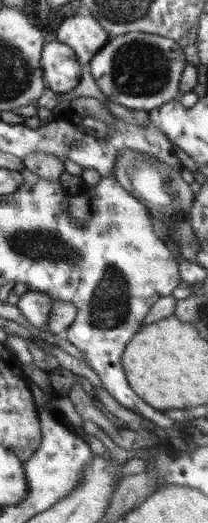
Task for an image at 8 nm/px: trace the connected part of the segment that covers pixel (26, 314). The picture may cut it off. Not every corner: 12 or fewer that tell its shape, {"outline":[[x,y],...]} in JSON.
{"outline":[[27,291],[16,303],[35,329],[47,331],[54,301]]}

